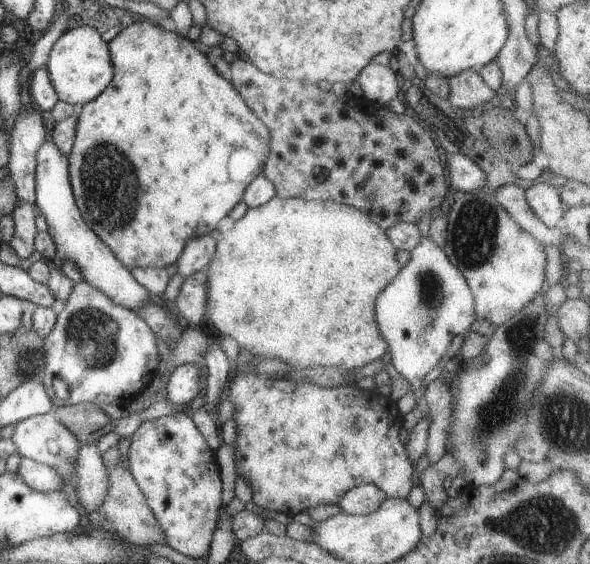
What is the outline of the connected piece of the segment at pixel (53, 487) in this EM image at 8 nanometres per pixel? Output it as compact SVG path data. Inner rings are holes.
M21 457L16 473L32 490L47 493L62 489L59 472L31 458Z

